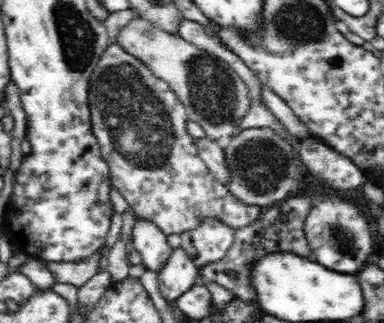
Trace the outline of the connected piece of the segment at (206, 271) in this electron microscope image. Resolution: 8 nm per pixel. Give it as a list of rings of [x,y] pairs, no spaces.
[[[297,196],[279,201],[271,208],[264,208],[261,212],[263,214],[262,218],[253,222],[251,226],[236,229],[235,240],[220,261],[198,268],[198,276],[207,282],[217,282],[235,296],[243,297],[243,300],[257,303],[255,289],[252,288],[250,283],[250,266],[255,260],[260,259],[267,252],[275,251],[291,251],[312,261],[314,260],[314,254],[309,248],[303,230],[306,214],[309,214],[311,207],[312,198],[310,196]]]

